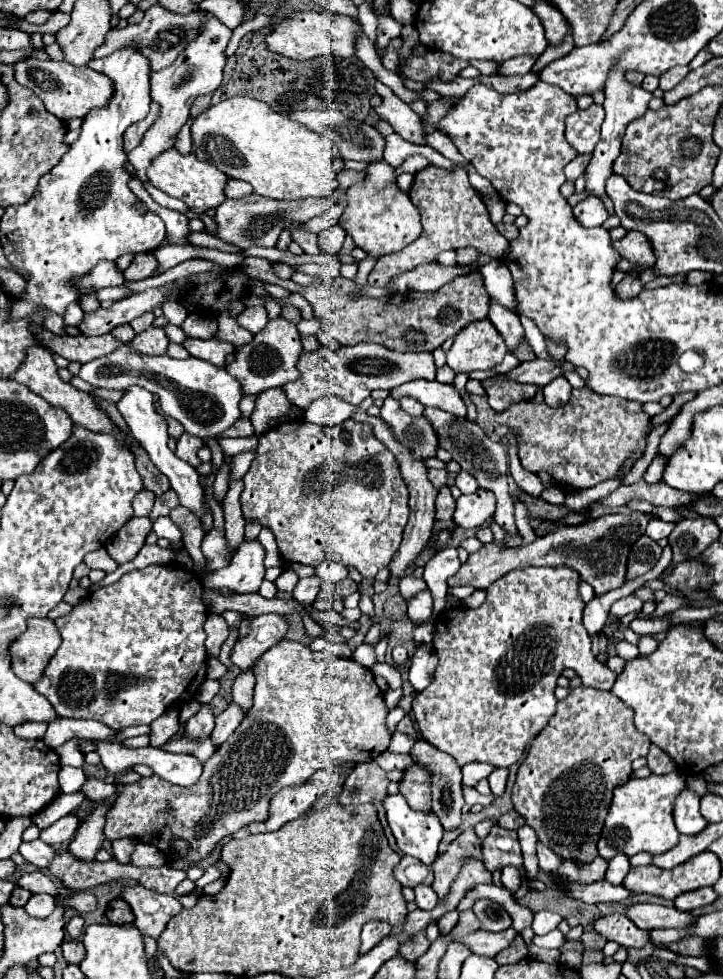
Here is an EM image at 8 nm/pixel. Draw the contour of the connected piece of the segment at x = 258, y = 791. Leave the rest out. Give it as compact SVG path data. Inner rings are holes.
M283 640L269 648L261 662L257 662L253 706L245 714L241 726L217 748L217 752L203 764L203 774L195 786L171 786L171 782L157 774L141 778L135 784L123 786L115 798L105 824L107 840L133 838L155 846L165 858L169 868L189 870L197 862L205 860L215 846L225 838L245 828L251 822L263 822L269 816L271 798L287 786L305 784L317 770L333 770L347 762L367 762L377 758L389 748L393 732L389 732L385 718L389 708L383 700L383 692L373 680L371 670L363 668L355 660L325 656L311 648ZM181 838L189 844L189 852L181 854L173 848L173 842Z

